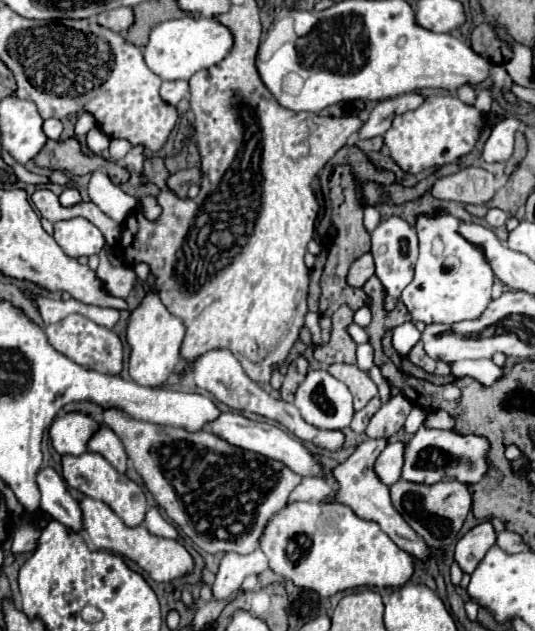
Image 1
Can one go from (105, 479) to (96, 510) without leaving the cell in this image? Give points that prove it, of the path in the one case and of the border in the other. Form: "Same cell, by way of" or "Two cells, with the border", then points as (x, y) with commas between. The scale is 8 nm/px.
Two cells, with the border (85, 496), (106, 503), (108, 507), (112, 508), (114, 513), (120, 516), (120, 519), (128, 527), (137, 527), (142, 524)

